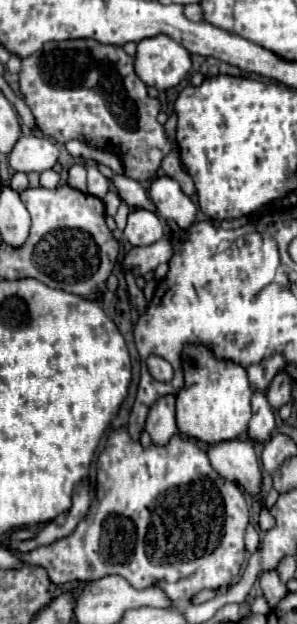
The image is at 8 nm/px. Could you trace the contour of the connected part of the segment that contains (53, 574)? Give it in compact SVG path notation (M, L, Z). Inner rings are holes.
M120 428L116 432L112 432L104 444L104 452L98 456L96 462L96 498L90 506L90 512L86 514L86 518L78 524L78 528L74 530L74 534L70 534L68 538L56 540L50 546L38 546L30 552L18 552L18 556L26 562L26 564L34 564L34 566L44 566L48 570L48 576L54 584L64 584L64 582L88 582L88 580L98 580L110 574L118 574L124 576L134 588L148 588L152 584L158 584L166 590L166 594L172 598L172 602L176 604L186 604L190 602L190 598L194 594L198 594L204 588L226 588L230 586L236 576L240 574L242 562L244 562L244 532L248 526L248 506L246 506L246 498L242 494L242 490L234 484L224 480L220 474L216 474L216 470L210 466L210 460L206 456L206 452L198 446L198 442L194 438L182 438L180 434L176 434L166 446L150 446L150 448L142 448L140 442L134 442L128 434L126 428Z

